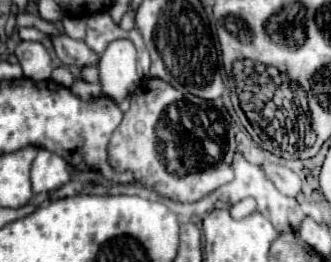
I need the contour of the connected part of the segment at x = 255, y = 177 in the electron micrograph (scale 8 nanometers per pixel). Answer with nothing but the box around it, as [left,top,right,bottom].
[216,153,304,233]

